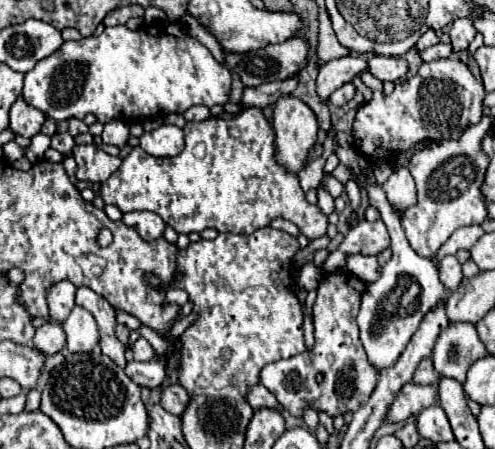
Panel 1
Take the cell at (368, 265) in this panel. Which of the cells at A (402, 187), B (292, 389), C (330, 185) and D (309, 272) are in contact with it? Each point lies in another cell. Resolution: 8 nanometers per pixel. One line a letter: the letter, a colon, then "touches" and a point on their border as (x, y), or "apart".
A: apart
B: touches (357, 276)
C: apart
D: apart

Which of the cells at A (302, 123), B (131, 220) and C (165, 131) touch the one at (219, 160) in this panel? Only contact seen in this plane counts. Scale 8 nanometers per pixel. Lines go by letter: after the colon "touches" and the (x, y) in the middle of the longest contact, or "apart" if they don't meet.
A: touches (276, 153)
B: touches (149, 211)
C: touches (165, 156)

